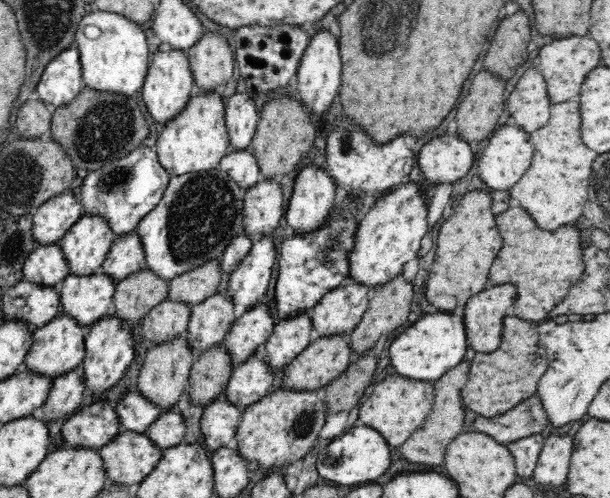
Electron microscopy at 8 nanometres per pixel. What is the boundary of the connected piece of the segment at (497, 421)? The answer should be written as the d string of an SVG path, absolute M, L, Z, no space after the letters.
M533 394L507 414L501 414L497 418L479 418L475 428L487 432L497 442L506 445L531 434L541 434L543 429L547 428L547 424L549 417L541 398Z

